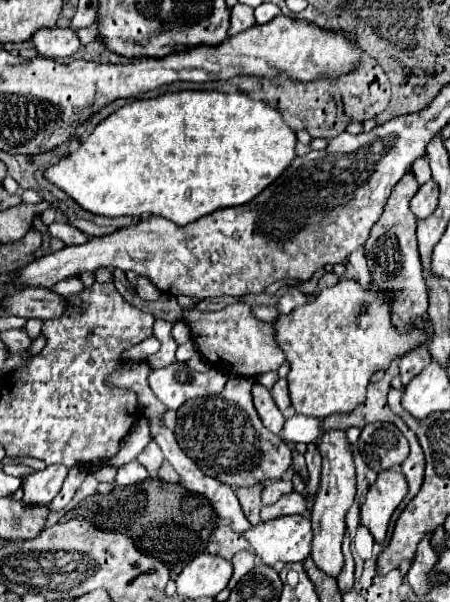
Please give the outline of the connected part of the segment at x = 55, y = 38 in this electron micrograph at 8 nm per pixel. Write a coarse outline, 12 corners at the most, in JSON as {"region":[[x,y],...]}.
{"region":[[40,28],[32,42],[42,58],[72,56],[80,38],[72,28]]}

